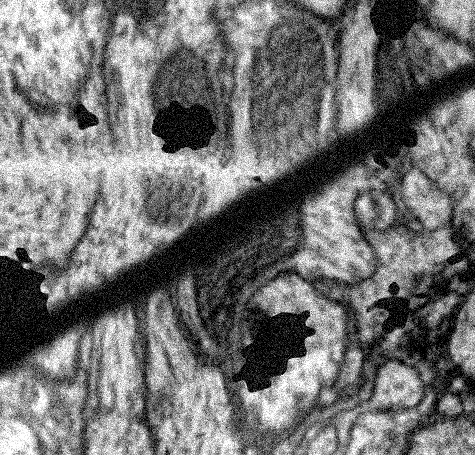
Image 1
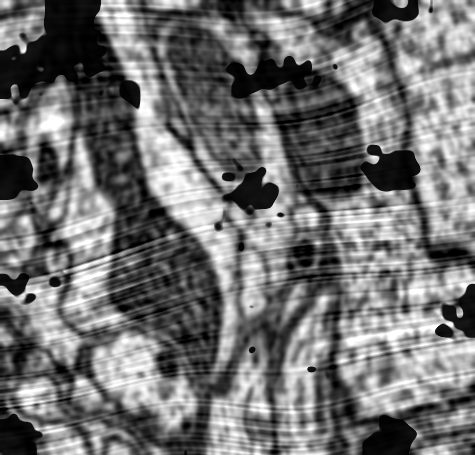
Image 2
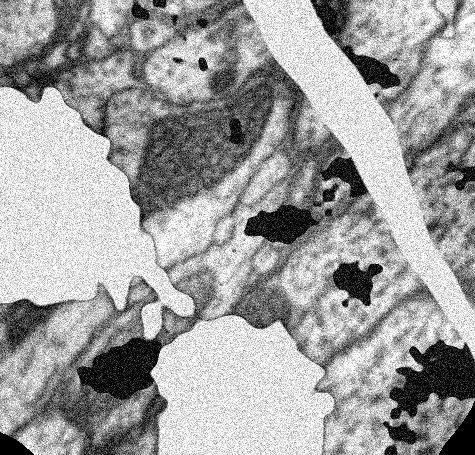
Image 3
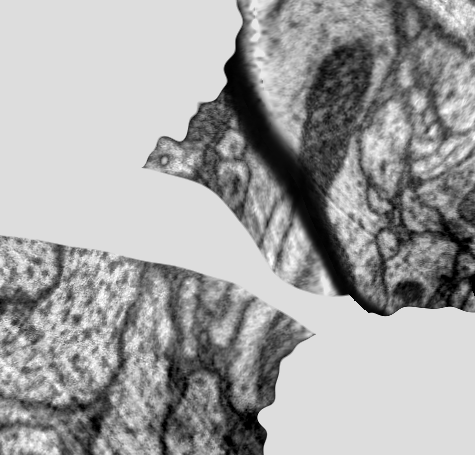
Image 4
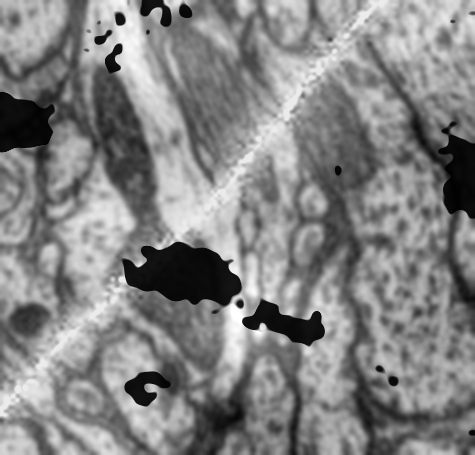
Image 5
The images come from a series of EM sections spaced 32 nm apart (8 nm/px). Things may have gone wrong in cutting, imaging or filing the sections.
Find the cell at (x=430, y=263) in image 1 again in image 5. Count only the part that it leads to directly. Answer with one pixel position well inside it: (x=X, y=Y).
(x=25, y=304)

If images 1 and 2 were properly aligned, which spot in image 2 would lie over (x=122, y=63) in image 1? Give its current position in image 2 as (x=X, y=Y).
(x=368, y=59)

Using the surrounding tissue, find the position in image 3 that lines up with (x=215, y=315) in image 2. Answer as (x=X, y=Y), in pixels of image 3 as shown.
(x=252, y=143)

